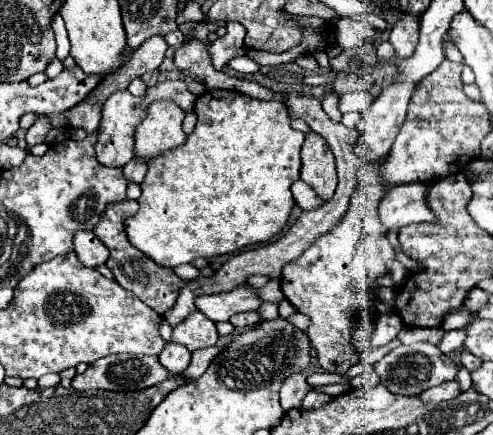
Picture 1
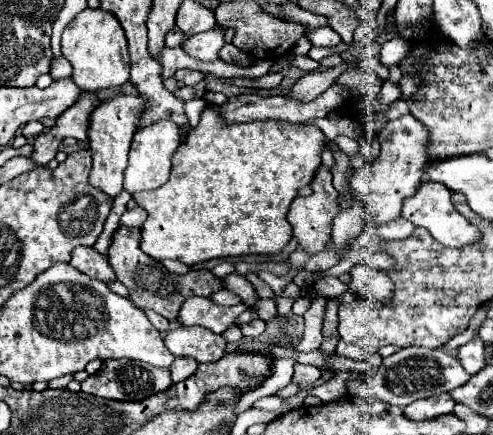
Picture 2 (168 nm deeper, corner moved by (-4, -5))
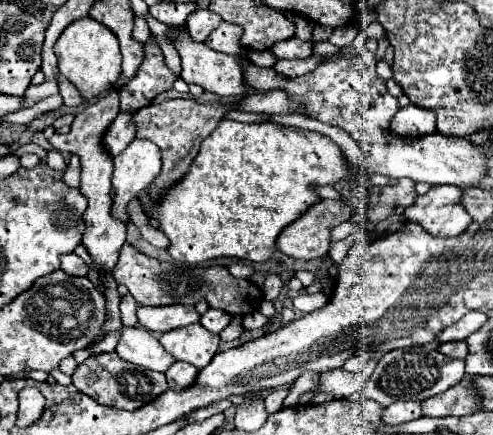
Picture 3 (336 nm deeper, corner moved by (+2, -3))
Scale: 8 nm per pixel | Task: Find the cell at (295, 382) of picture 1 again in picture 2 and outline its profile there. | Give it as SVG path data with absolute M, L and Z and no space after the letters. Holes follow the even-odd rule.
M295 364L295 374L293 374L293 384L313 384L319 378L319 368L311 364Z

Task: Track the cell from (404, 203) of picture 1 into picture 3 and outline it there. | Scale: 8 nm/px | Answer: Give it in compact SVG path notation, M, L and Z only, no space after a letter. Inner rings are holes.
M431 186L427 194L419 196L413 206L405 208L403 214L409 222L421 224L429 234L437 238L459 238L471 226L471 216L461 206L461 190L455 186Z

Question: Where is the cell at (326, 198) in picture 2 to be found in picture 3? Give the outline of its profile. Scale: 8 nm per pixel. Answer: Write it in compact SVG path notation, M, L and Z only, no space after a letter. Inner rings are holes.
M319 200L317 204L309 206L307 212L303 212L295 222L291 222L287 228L283 228L283 232L277 238L277 250L285 252L287 256L301 258L301 260L315 260L319 256L325 256L329 250L331 230L335 226L339 226L341 222L351 220L351 216L353 216L353 212L349 208L345 208L345 204L341 200Z

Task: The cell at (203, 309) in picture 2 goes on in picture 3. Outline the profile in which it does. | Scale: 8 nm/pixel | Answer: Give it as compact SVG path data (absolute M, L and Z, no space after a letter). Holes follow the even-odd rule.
M185 304L139 306L137 318L139 318L139 326L151 332L169 332L175 328L197 324L201 320L201 314L195 310L195 306L185 306Z

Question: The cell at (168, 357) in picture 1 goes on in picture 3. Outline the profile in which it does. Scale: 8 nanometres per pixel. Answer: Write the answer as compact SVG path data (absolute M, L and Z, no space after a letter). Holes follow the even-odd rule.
M177 360L177 362L165 372L167 384L169 384L169 388L173 388L173 390L183 390L183 388L187 388L187 386L193 384L197 372L199 372L199 370L197 370L195 366L189 366L187 362L179 362L179 360Z

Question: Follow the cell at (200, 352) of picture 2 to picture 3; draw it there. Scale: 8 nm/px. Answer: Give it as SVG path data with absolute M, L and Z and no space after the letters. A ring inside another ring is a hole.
M191 324L187 328L175 328L161 334L159 342L175 360L205 368L217 352L219 334L205 330L201 324Z

